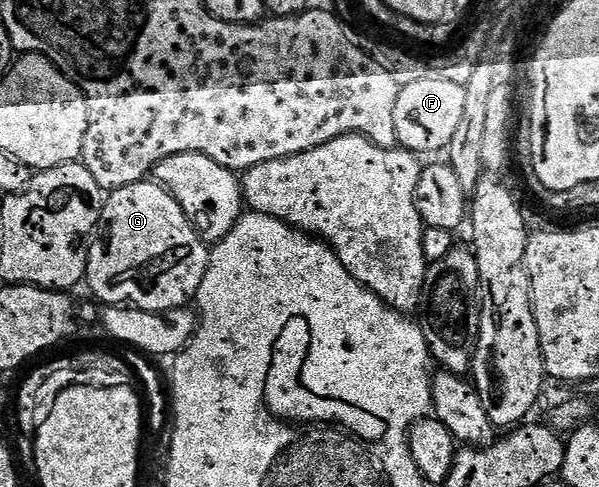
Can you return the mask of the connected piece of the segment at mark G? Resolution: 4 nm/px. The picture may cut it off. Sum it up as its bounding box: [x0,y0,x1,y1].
[86,179,209,313]

